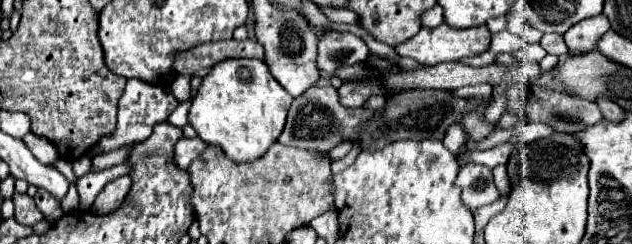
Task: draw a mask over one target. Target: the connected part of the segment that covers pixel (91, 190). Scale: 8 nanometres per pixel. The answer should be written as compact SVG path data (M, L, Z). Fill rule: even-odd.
M114 165L110 169L98 171L98 173L88 173L84 177L76 179L76 187L80 193L80 207L82 209L90 209L92 201L96 199L96 195L102 191L102 187L114 179L118 179L120 175L126 175L130 171L130 167L124 165Z

